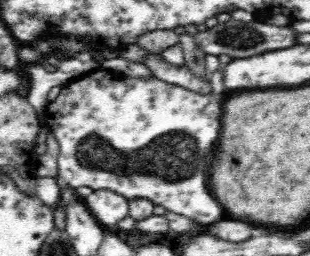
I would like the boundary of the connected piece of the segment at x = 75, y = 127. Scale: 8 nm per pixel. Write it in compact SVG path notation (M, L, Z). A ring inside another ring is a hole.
M104 68L92 71L91 73L77 79L79 82L71 81L71 84L61 86L61 90L54 101L48 103L43 112L43 120L48 128L59 142L60 153L57 157L58 173L56 179L60 190L65 186L73 189L79 186L87 186L92 191L108 190L115 194L120 194L127 201L133 199L147 199L153 203L153 206L163 206L165 210L192 218L195 222L201 224L213 224L217 222L225 212L219 201L209 192L207 188L207 164L211 158L211 150L219 140L221 134L221 114L223 114L223 104L217 98L211 98L209 94L199 94L197 91L187 90L184 86L179 86L171 82L165 82L151 74L147 77L130 77L117 72L109 71Z

